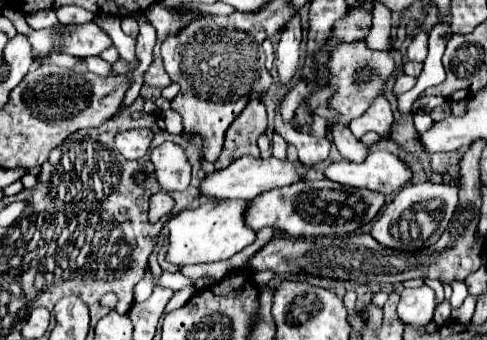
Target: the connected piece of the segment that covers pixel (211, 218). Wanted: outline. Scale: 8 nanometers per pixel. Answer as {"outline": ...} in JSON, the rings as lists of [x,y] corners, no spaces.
{"outline":[[[207,200],[197,208],[187,208],[169,220],[167,260],[175,266],[225,260],[255,242],[255,230],[247,226],[245,212],[249,200]]]}

